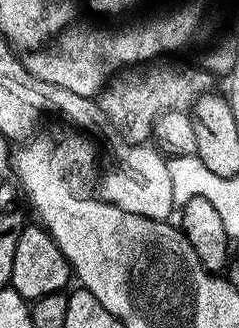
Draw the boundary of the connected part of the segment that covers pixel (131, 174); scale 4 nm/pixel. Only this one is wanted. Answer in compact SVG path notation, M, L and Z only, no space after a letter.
M123 140L115 152L115 166L100 175L97 194L105 203L115 205L127 213L139 214L143 218L168 221L169 215L175 212L173 171L169 169L169 160L148 143L131 144Z

